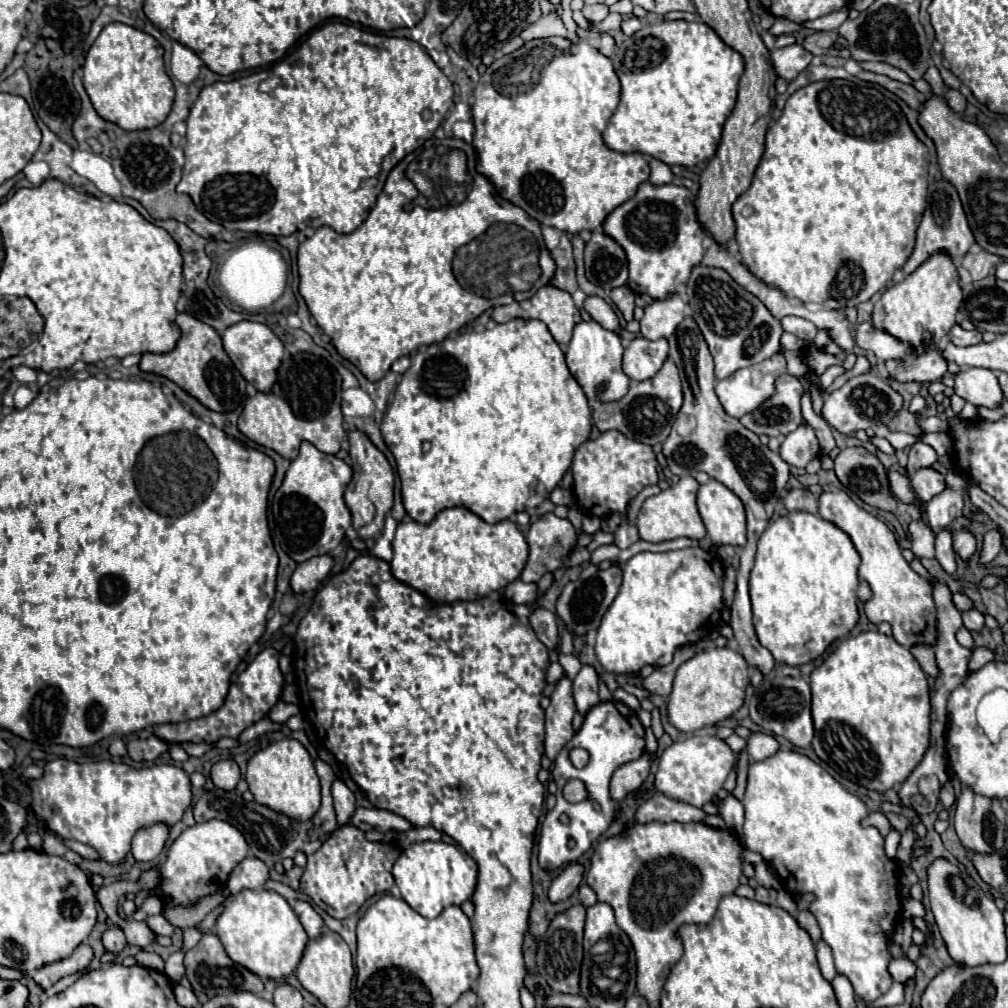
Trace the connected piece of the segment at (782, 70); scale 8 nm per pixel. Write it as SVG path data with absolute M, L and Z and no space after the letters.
M791 44L791 46L785 46L785 48L773 48L771 50L771 58L773 58L777 74L783 80L791 82L801 70L807 68L807 64L811 62L813 54L809 54L799 44Z

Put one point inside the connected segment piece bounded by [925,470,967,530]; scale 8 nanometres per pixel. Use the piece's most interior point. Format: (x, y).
(945, 507)

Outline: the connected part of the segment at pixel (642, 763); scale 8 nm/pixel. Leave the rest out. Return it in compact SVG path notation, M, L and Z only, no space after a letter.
M643 754L641 758L633 762L619 766L611 778L611 788L609 788L611 798L615 802L627 798L629 792L635 792L645 782L647 776L649 776L649 756L647 754Z

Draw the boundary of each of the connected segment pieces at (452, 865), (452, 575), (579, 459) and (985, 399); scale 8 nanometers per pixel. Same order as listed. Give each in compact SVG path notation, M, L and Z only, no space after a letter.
M415 842L393 864L393 878L403 900L421 916L435 918L447 906L461 906L475 892L477 864L459 846L447 842Z
M445 508L433 522L399 522L393 538L391 572L397 580L427 594L433 602L487 596L519 578L527 562L527 542L511 520L487 524L467 508Z
M609 430L599 434L595 440L583 442L575 450L573 458L573 478L575 478L575 498L579 508L587 516L605 518L619 512L621 516L629 510L631 500L649 484L657 484L657 458L649 444L633 442L625 438L619 430Z
M967 368L955 376L955 394L965 398L975 406L997 408L1001 404L1003 392L999 388L995 372L987 368Z

